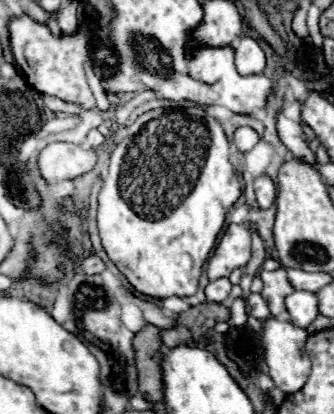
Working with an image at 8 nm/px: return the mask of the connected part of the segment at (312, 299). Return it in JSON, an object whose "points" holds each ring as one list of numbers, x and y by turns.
{"points":[[292,292,286,298,286,312,290,322,298,328,308,328,318,316,318,300,312,292]]}

